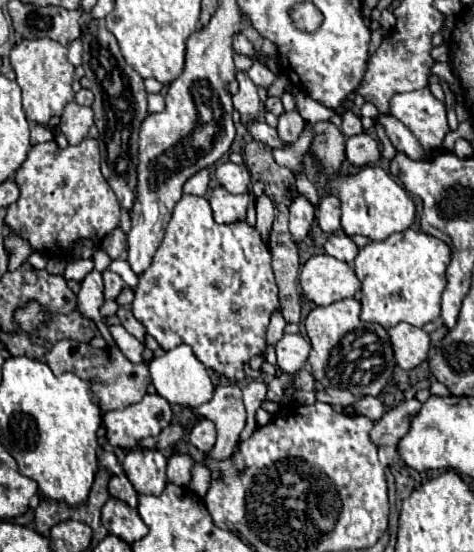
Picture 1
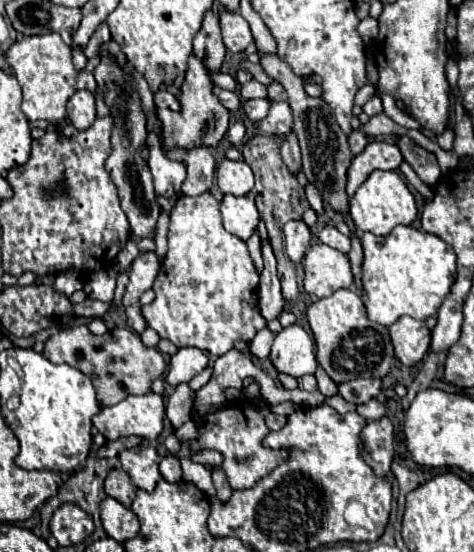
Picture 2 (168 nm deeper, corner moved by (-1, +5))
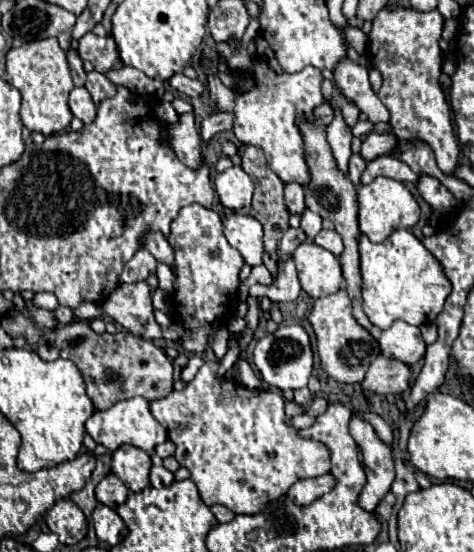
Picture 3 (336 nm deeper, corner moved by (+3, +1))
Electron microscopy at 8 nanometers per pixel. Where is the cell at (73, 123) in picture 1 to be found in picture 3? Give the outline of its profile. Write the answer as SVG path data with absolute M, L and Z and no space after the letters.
M74 88L70 92L70 110L84 124L90 124L96 118L96 106L86 88Z

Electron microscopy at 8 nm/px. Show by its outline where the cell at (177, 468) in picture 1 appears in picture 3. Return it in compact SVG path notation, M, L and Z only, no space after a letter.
M160 464L152 466L152 470L150 470L150 484L152 484L154 488L170 486L172 482L174 482L174 474L172 474L170 470L166 470L166 468L160 466Z

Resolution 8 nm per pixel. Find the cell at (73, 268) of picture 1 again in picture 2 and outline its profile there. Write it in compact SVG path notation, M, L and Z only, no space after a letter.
M68 270L68 272L62 272L56 276L54 280L54 290L56 294L64 294L66 298L70 298L76 290L82 290L82 278L80 278L80 272L76 270Z

